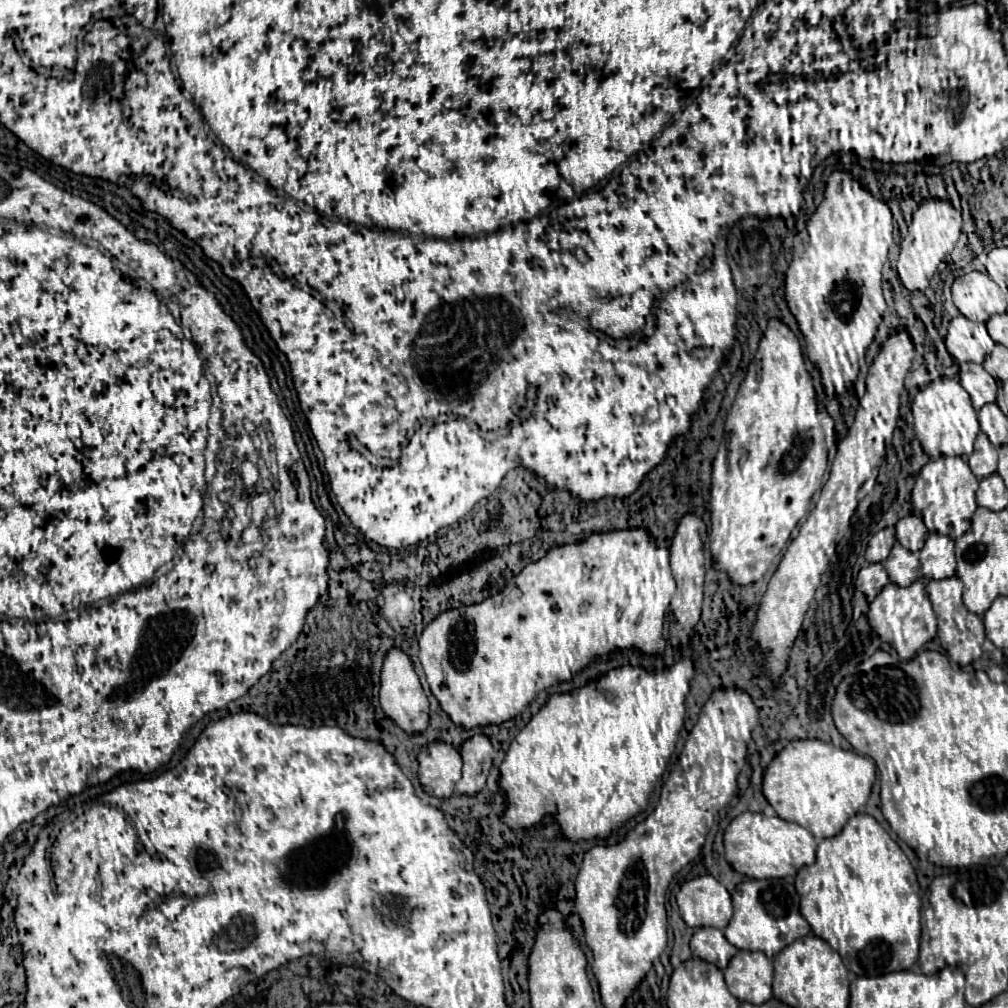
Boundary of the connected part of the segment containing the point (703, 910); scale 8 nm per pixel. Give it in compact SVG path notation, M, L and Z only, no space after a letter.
M701 876L685 882L677 892L677 906L681 918L691 928L711 926L723 930L733 916L731 896L713 876Z

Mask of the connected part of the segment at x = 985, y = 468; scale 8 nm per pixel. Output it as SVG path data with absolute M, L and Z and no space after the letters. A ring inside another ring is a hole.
M981 432L975 440L975 452L967 458L973 474L977 476L977 480L989 478L991 474L995 474L995 466L997 466L997 450L995 446L991 446L991 442L987 442L987 436Z

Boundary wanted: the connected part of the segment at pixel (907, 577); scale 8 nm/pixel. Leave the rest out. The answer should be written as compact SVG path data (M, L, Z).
M899 544L893 546L893 550L891 550L887 562L883 562L883 566L889 574L889 580L901 588L907 588L919 580L919 558Z

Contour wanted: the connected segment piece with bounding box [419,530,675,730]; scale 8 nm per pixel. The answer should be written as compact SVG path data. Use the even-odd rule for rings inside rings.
M617 530L607 534L593 534L585 542L573 544L573 546L561 546L547 552L545 558L539 562L533 562L523 568L519 576L515 576L503 592L497 596L491 596L483 600L481 604L473 606L461 606L455 610L447 610L439 614L419 636L419 660L423 664L423 672L427 678L427 684L433 692L433 696L439 700L441 710L451 718L453 724L461 726L463 730L471 728L483 728L491 724L503 724L507 720L513 720L515 716L523 714L523 710L529 708L529 704L537 698L541 690L547 690L559 682L571 682L571 674L581 672L591 662L615 652L615 650L631 650L637 648L643 654L661 658L665 652L665 638L663 638L663 622L665 622L665 610L669 606L669 600L675 594L675 580L671 576L669 568L669 552L667 548L657 548L651 540L651 536L645 530Z

